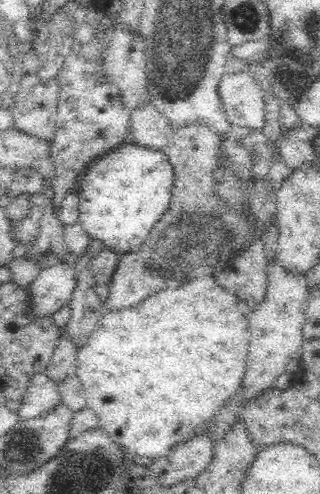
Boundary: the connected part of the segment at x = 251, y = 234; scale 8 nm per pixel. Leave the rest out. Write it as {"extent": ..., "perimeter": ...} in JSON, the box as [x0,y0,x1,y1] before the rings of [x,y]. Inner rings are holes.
{"extent":[106,119,276,309],"perimeter":[[[204,119],[171,127],[168,143],[162,149],[174,167],[170,207],[154,224],[140,250],[120,255],[112,275],[106,309],[137,306],[150,293],[160,291],[158,287],[168,287],[168,281],[178,285],[181,279],[180,284],[184,284],[190,278],[210,275],[210,271],[216,275],[228,265],[230,257],[246,251],[257,236],[276,225],[276,191],[268,189],[266,178],[253,177],[252,156],[242,143],[250,133],[252,131],[246,127],[230,125],[230,131],[220,134]],[[226,161],[229,161],[231,175],[237,179],[239,189],[246,195],[247,206],[228,206],[216,192],[214,175]]]}

